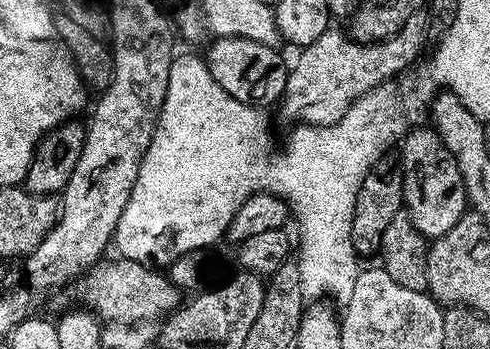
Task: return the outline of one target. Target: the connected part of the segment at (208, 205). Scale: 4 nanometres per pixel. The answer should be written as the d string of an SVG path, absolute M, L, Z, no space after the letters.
M181 54L172 57L169 88L165 92L159 123L155 125L153 140L141 160L137 184L133 184L129 204L125 204L125 212L121 212L121 220L115 229L113 250L116 250L116 255L131 262L146 262L159 268L170 267L182 254L207 250L218 238L222 239L237 208L246 198L264 192L276 194L287 203L290 217L299 221L297 261L304 299L323 300L326 294L332 294L339 304L345 304L349 296L353 296L353 284L361 269L360 259L351 243L357 192L375 163L409 129L407 118L403 115L403 109L407 106L406 88L395 86L394 81L383 82L356 99L339 122L332 126L296 125L283 146L283 154L277 155L275 162L271 162L271 134L267 131L267 118L262 114L263 110L258 105L234 99L215 83L199 54Z

